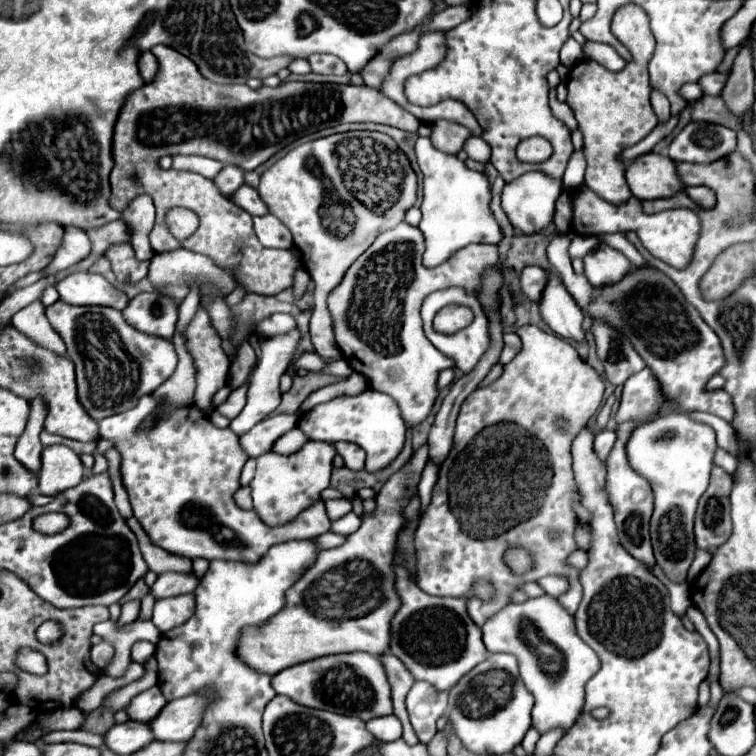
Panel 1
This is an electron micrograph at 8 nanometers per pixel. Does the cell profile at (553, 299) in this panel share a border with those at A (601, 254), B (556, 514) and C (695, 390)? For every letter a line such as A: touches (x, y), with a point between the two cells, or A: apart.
A: apart
B: touches (557, 334)
C: touches (569, 292)

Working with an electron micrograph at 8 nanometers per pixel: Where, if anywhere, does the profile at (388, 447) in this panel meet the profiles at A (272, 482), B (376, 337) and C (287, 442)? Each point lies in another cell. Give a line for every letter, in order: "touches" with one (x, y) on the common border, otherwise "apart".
A: touches (322, 440)
B: touches (395, 403)
C: touches (303, 433)

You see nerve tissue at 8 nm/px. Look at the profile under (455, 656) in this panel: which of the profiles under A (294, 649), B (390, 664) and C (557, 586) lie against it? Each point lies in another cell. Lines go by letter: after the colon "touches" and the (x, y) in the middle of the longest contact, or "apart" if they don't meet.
A: touches (398, 600)
B: touches (403, 664)
C: apart

